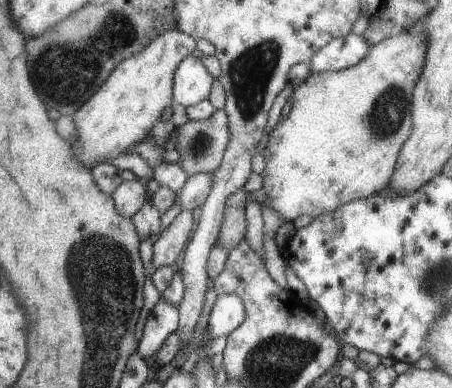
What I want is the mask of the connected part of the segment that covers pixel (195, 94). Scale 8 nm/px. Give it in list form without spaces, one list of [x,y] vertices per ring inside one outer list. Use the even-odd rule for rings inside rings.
[[[182,58],[173,73],[172,104],[188,107],[207,99],[213,79],[198,58]]]

